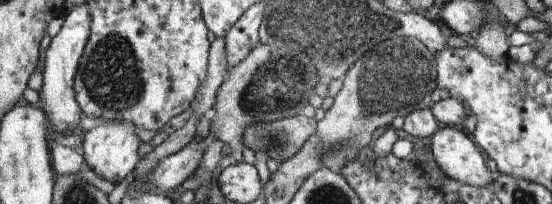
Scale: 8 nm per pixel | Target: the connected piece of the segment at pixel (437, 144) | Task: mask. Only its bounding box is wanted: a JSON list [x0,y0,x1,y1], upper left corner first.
[431,126,494,187]

